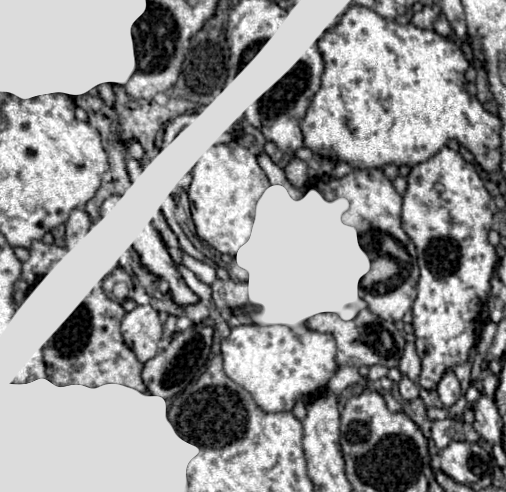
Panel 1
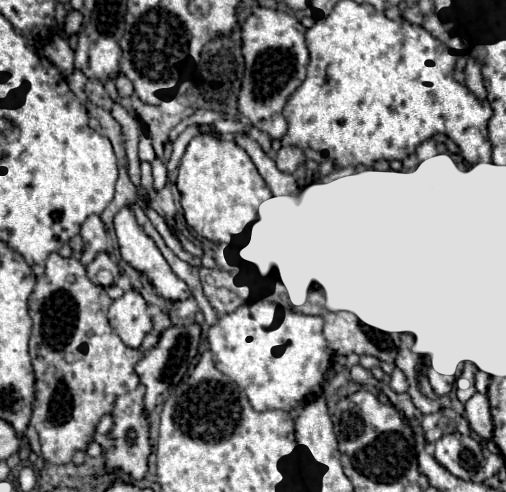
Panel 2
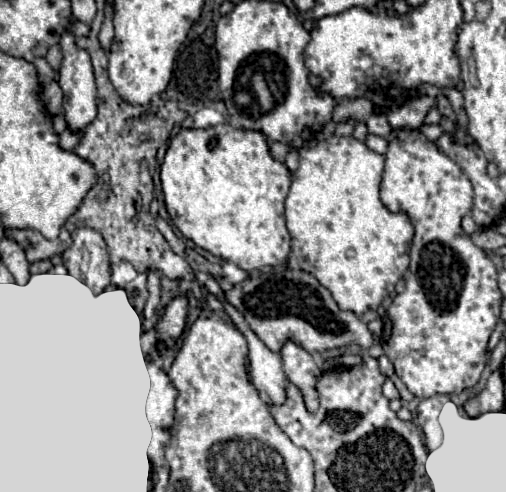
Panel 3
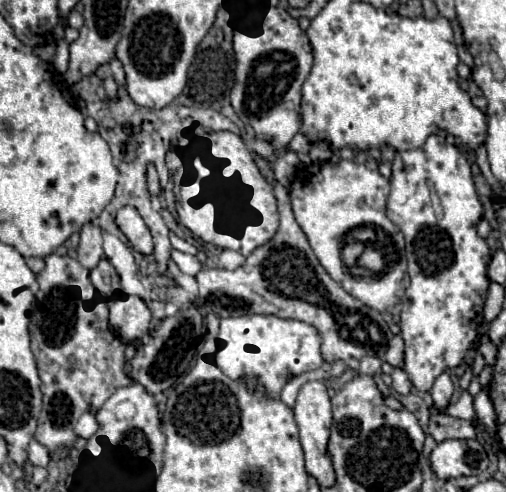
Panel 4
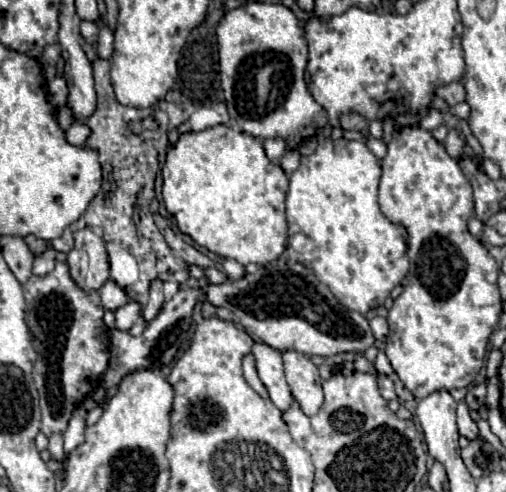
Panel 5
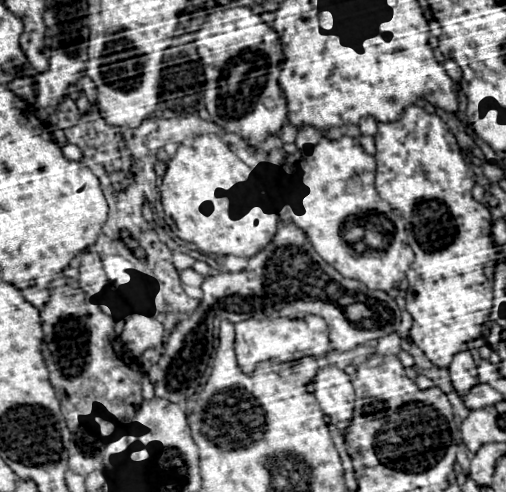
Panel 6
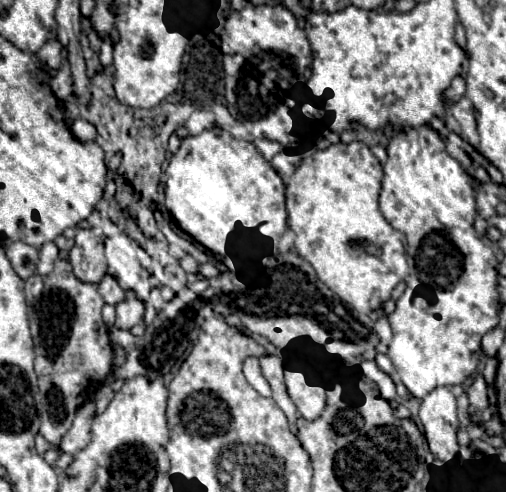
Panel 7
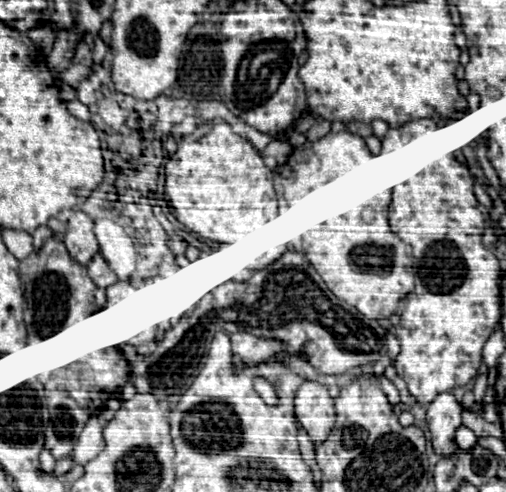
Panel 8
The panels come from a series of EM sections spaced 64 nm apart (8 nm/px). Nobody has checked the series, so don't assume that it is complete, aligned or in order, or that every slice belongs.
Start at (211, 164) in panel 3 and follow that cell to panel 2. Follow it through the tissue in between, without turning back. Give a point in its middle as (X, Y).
(224, 198)

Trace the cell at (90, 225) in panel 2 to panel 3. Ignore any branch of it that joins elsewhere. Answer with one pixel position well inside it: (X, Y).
(88, 261)

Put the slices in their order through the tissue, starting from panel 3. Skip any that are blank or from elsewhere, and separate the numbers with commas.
3, 5, 7, 8, 6, 4, 1, 2

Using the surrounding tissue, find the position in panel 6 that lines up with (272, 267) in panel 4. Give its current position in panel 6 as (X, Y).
(275, 264)

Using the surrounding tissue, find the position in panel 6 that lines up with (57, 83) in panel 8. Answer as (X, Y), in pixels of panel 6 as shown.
(46, 132)

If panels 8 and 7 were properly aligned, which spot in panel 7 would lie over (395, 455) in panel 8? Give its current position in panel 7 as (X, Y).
(390, 445)

